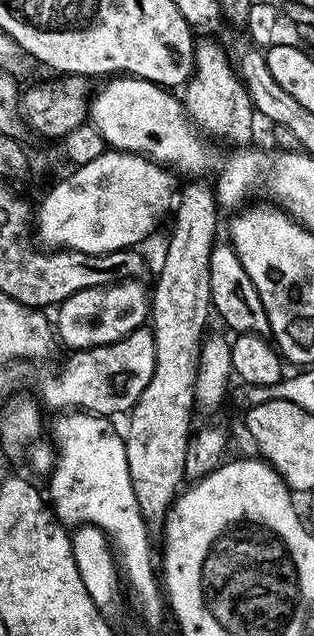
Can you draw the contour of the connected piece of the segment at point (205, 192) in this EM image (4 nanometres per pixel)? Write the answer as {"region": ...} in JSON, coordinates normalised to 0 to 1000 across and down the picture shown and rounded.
{"region":[[[618,281],[602,288],[608,291],[583,297],[576,292],[564,305],[548,329],[554,362],[541,366],[541,381],[529,385],[516,425],[503,429],[490,454],[484,448],[497,577],[484,583],[484,596],[471,596],[471,608],[446,615],[446,627],[433,627],[408,651],[414,676],[395,681],[420,772],[433,772],[446,810],[459,810],[481,835],[513,833],[525,827],[541,796],[596,755],[592,717],[611,679],[605,660],[624,651],[624,571],[637,564],[643,533],[662,524],[656,509],[675,500],[669,403],[688,384],[682,371],[694,366],[701,324],[666,283]]]}

